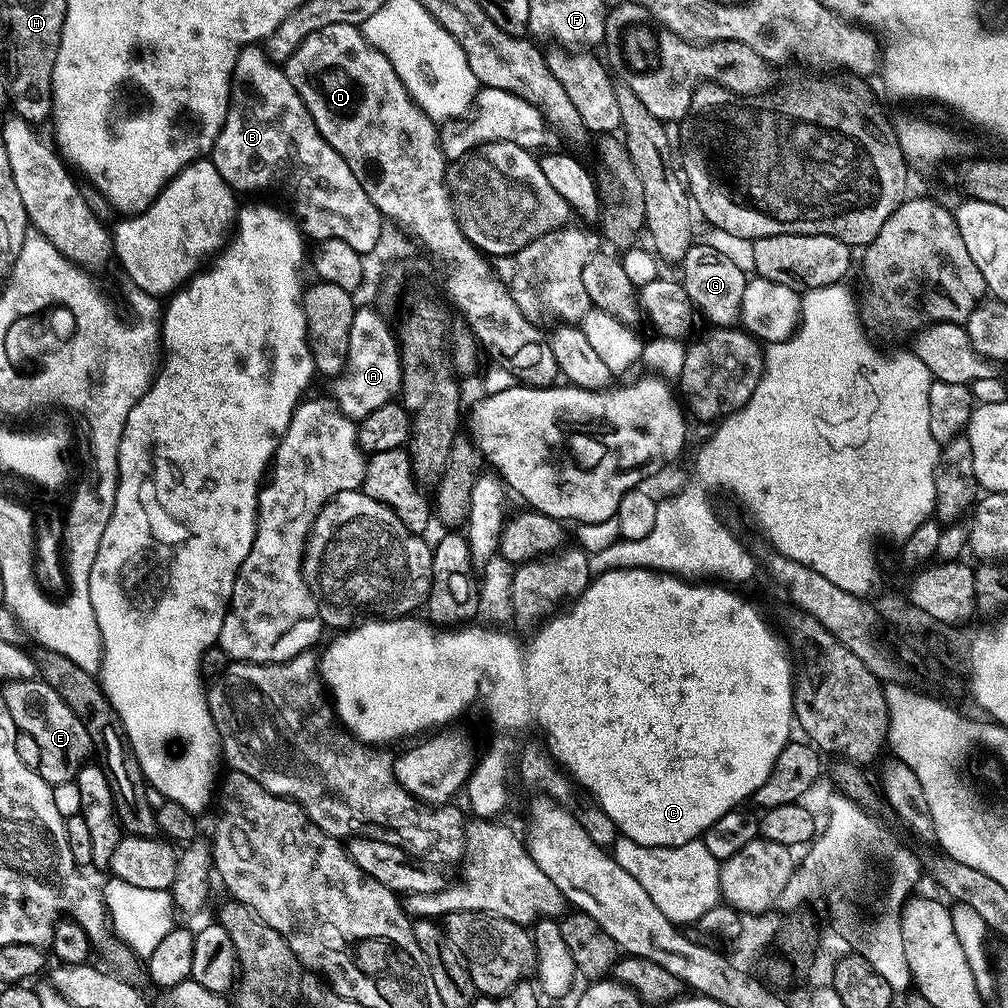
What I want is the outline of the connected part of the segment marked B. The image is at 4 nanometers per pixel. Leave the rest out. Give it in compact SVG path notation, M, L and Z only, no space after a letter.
M245 46L240 49L232 71L232 93L228 99L226 122L214 142L210 159L218 174L222 174L224 181L237 193L256 192L259 188L284 184L292 203L291 211L309 241L338 238L338 242L346 242L362 254L374 249L382 221L378 206L370 202L370 194L362 190L362 182L358 182L354 170L346 166L346 158L342 158L342 154L322 138L300 95L294 86L290 86L290 78L286 78L283 67L269 60L263 47Z

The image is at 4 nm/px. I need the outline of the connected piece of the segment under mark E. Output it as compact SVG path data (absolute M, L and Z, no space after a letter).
M42 679L9 680L3 687L2 698L6 702L6 710L10 710L10 718L14 718L17 733L24 735L25 732L36 743L36 752L40 755L38 771L42 779L53 786L59 786L59 784L71 785L75 781L77 769L94 752L92 739L86 730L86 726L82 726L82 722L74 714L74 710L70 710L70 706L66 706L66 702L62 702L60 695Z

